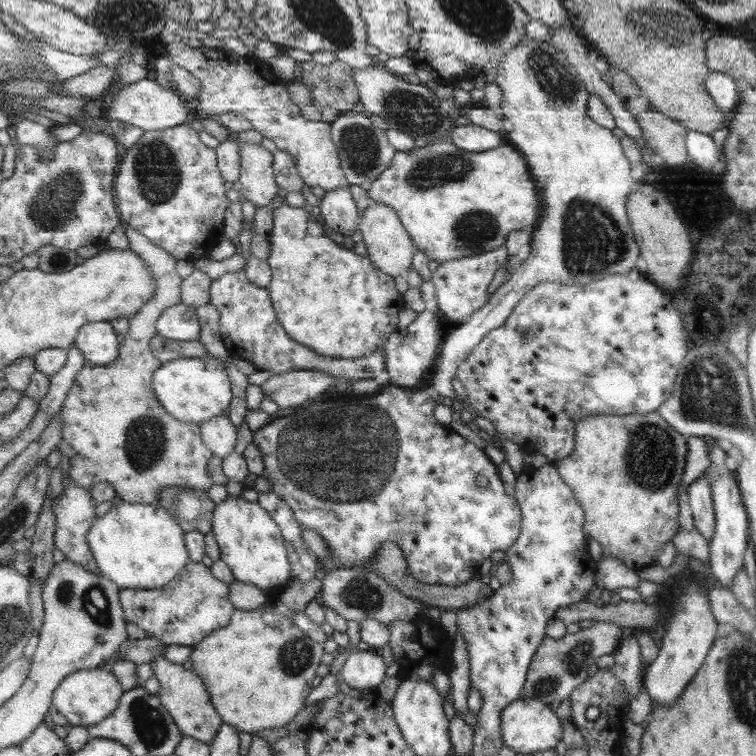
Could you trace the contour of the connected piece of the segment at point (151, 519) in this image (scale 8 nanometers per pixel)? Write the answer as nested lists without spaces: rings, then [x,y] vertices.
[[[121,501],[118,505],[111,507],[108,513],[97,517],[95,525],[89,532],[88,540],[100,572],[122,589],[162,589],[192,561],[186,546],[186,532],[179,526],[179,517],[173,517],[160,505]]]

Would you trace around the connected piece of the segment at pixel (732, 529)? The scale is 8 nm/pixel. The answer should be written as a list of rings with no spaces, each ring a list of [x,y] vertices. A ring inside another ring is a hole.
[[[717,445],[708,447],[710,458],[706,477],[711,490],[714,525],[713,535],[711,535],[708,544],[707,565],[711,576],[719,582],[719,586],[729,589],[734,576],[742,569],[744,550],[746,550],[745,543],[750,543],[750,539],[748,536],[747,515],[735,481],[735,474],[728,472],[725,466],[725,454],[726,452]]]

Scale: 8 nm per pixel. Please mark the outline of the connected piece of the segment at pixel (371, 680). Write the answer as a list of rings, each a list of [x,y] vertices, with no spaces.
[[[375,649],[353,650],[340,669],[339,678],[349,687],[374,691],[387,678],[387,664]]]

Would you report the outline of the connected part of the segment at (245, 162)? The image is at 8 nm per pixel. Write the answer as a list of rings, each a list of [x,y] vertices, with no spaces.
[[[239,143],[242,169],[239,194],[254,204],[256,209],[270,206],[279,194],[275,178],[274,154],[261,143]]]

